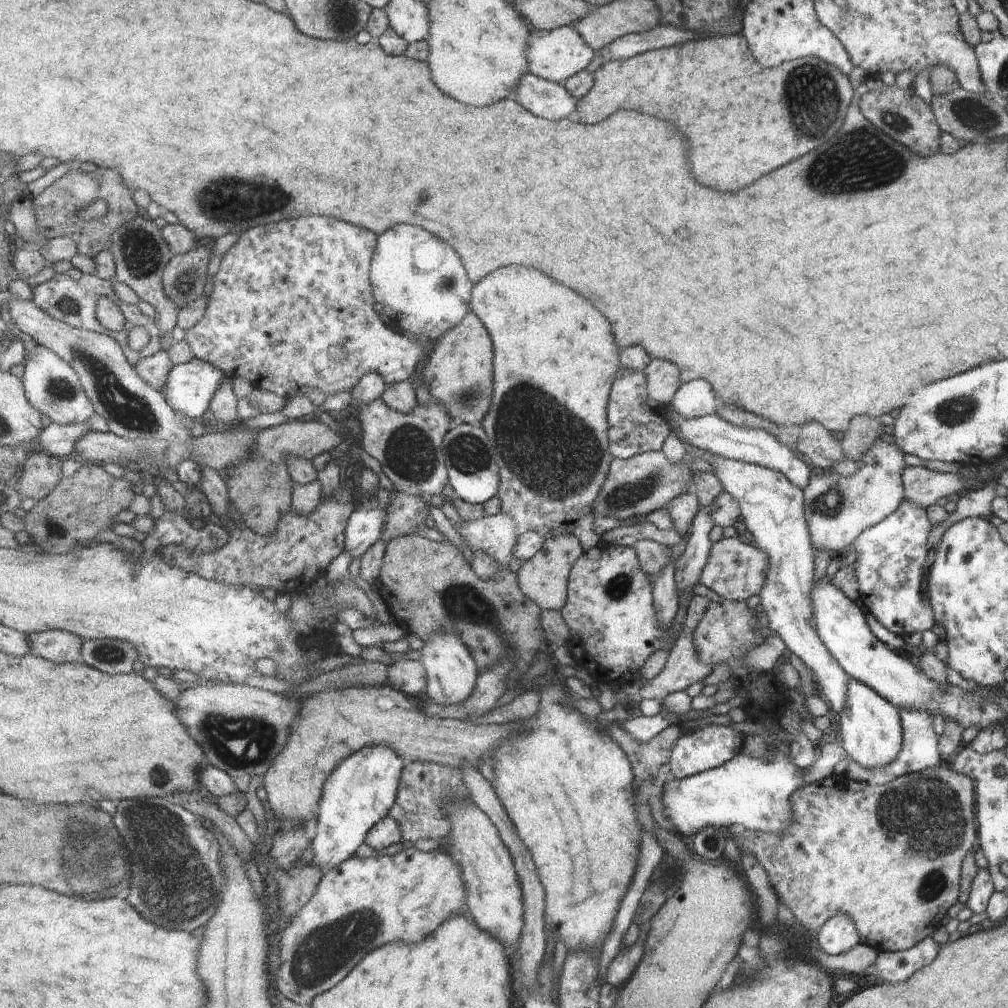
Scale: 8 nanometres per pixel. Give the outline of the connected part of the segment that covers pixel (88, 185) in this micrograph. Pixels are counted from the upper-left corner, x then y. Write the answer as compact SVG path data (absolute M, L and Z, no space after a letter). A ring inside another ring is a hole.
M72 167L37 198L39 200L34 199L34 207L37 209L39 232L49 240L71 237L77 244L78 254L89 258L95 258L101 251L111 251L113 232L137 217L139 210L133 201L133 190L125 186L121 174L113 169L97 168L92 173L86 173ZM97 200L107 201L110 206L107 216L99 220L81 220L77 212L89 208Z

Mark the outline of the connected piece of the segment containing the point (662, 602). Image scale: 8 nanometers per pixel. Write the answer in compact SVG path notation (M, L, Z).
M671 562L657 576L654 584L654 599L659 624L663 628L671 628L671 623L681 610L681 602L677 596L677 584L675 584L675 562Z

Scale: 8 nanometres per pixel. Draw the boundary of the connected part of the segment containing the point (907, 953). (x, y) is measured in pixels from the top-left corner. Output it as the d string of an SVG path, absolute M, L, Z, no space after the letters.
M931 937L923 938L915 946L902 951L881 951L877 954L873 966L875 966L876 978L882 982L903 982L907 980L917 969L931 964L939 950L939 945Z

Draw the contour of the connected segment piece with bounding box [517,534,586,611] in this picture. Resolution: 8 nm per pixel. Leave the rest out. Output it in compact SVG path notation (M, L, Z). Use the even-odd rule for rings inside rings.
M563 534L563 536L557 536L557 538L546 539L542 551L538 552L531 560L523 562L517 572L521 588L542 609L561 611L568 601L570 572L585 551L581 540L573 534Z

